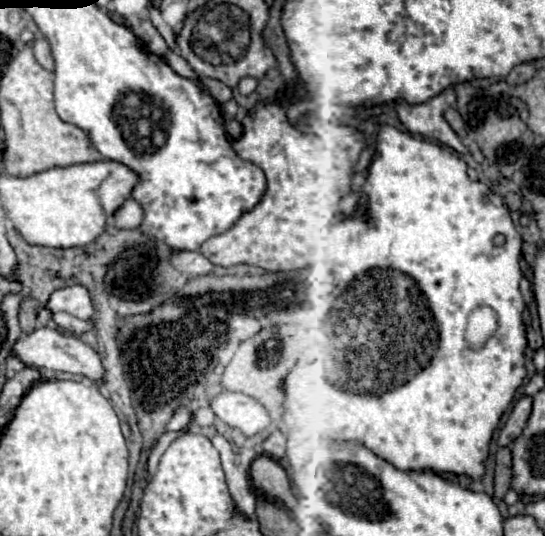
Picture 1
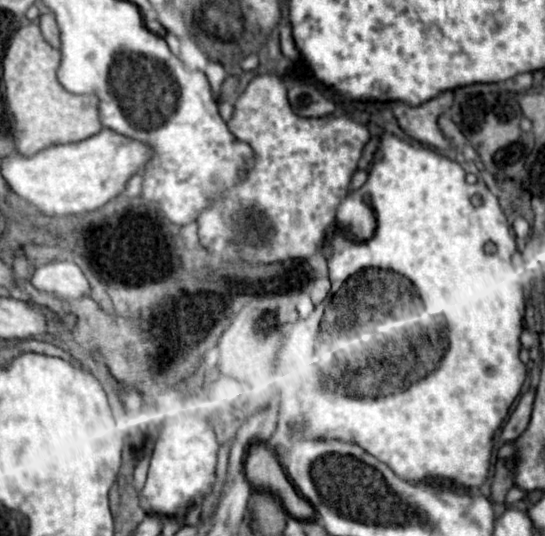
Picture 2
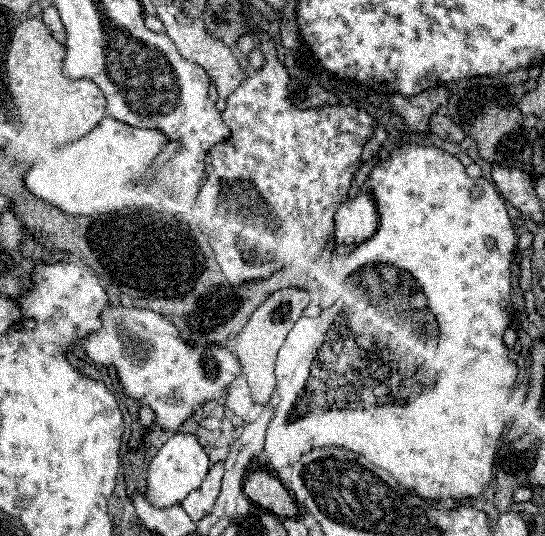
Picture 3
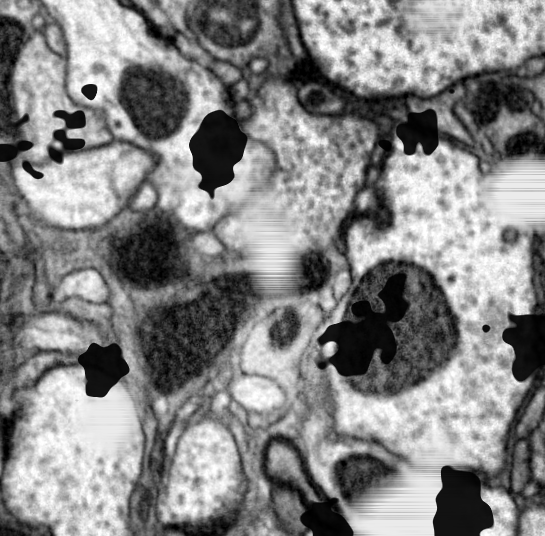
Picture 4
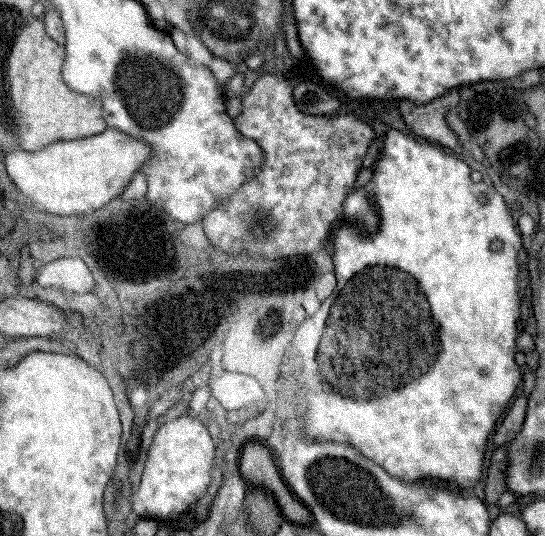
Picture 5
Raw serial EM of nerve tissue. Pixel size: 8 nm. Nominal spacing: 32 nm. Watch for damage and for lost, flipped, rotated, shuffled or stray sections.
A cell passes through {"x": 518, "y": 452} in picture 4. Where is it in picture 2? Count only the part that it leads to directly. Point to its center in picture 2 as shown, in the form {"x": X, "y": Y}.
{"x": 508, "y": 459}

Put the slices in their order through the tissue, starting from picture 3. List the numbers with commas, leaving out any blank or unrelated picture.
3, 2, 5, 4, 1

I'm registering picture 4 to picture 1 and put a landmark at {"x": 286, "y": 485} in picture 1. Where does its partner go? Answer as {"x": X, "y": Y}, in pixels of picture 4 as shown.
{"x": 300, "y": 466}

